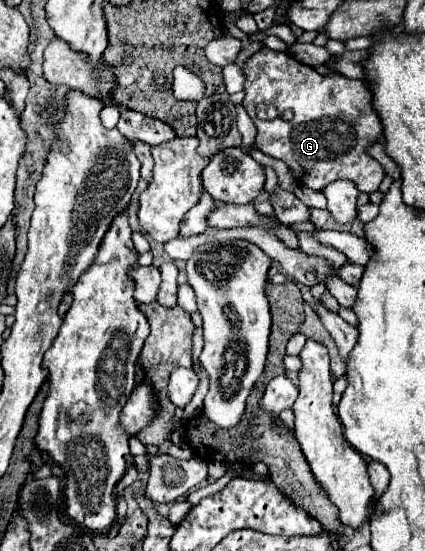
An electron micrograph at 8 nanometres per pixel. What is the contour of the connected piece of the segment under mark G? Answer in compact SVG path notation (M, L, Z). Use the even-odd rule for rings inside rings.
M262 47L254 57L248 59L248 63L244 65L244 73L246 73L244 93L246 93L246 97L244 97L242 105L258 129L254 145L262 153L284 161L292 173L292 177L302 187L322 191L326 185L330 185L336 179L348 179L356 185L358 191L372 193L378 189L378 185L382 183L382 177L384 177L382 165L368 155L368 147L372 147L384 133L382 121L380 121L378 113L374 111L372 91L366 87L364 79L350 79L350 77L344 77L342 73L338 73L334 69L332 59L328 61L328 67L332 73L320 75L312 67L294 59L290 53L272 51L266 47ZM260 103L274 103L276 111L278 111L276 119L260 121L256 115Z

